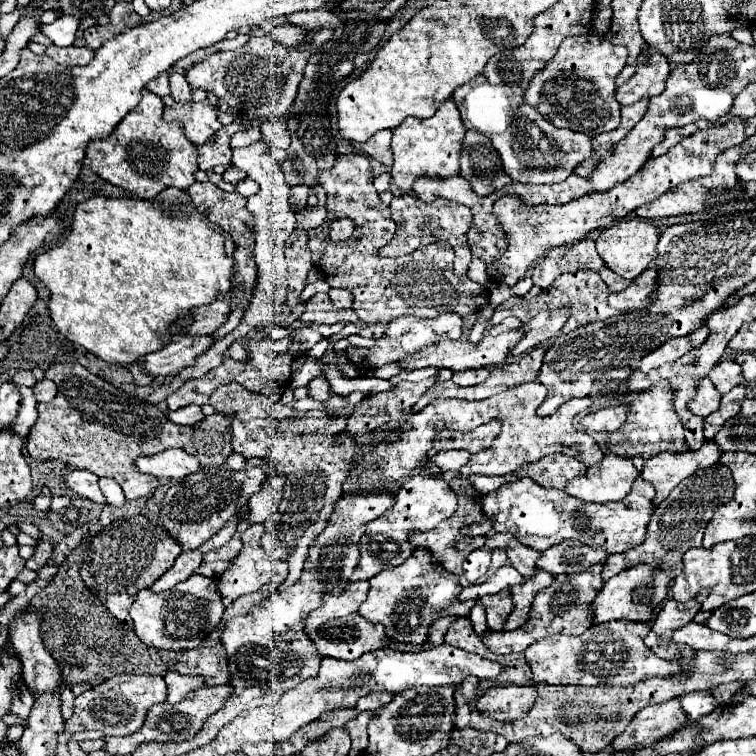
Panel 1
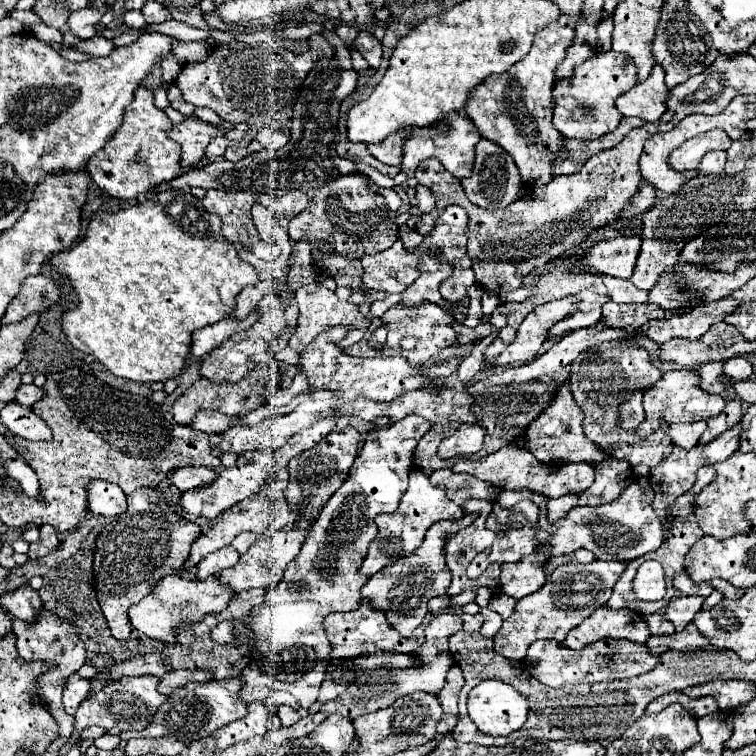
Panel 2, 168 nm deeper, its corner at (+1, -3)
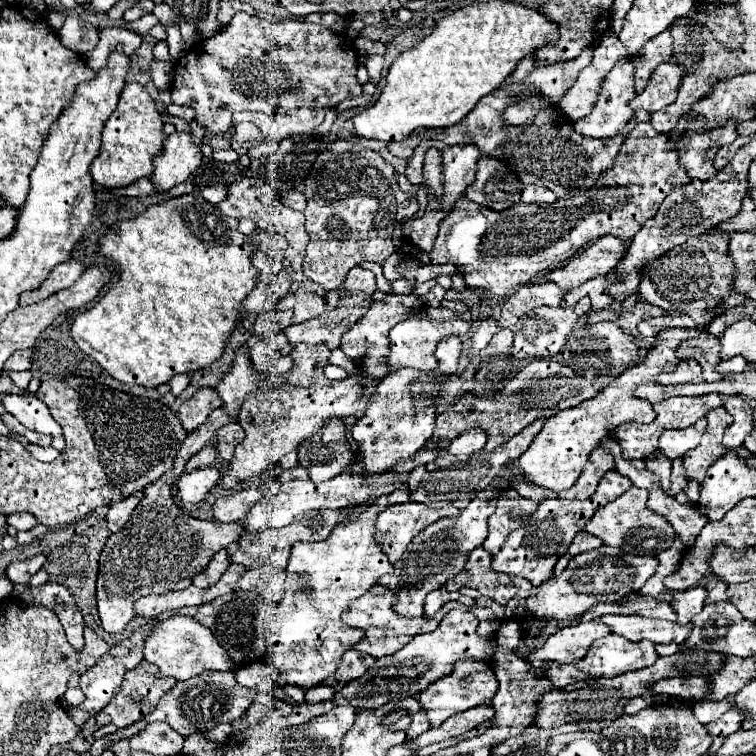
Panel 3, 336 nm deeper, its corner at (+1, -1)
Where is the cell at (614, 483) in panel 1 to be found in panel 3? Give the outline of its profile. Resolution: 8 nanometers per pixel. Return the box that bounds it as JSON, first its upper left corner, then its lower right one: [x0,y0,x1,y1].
[492,472,632,586]

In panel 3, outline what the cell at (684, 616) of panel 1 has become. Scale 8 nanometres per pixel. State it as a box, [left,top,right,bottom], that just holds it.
[670,586,708,624]

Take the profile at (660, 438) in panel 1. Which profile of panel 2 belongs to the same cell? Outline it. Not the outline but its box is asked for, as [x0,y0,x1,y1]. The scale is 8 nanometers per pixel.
[570,340,670,468]

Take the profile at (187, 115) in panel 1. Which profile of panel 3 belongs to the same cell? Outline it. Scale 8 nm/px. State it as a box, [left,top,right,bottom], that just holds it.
[150,132,202,192]

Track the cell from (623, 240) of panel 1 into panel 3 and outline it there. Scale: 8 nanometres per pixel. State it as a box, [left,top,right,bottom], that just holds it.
[546,236,626,290]

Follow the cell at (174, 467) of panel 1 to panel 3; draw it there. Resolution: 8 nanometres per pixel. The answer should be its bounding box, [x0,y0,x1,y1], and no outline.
[178,468,220,502]

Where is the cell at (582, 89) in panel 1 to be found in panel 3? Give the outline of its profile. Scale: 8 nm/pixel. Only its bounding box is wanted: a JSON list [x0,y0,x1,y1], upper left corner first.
[572,58,636,138]

